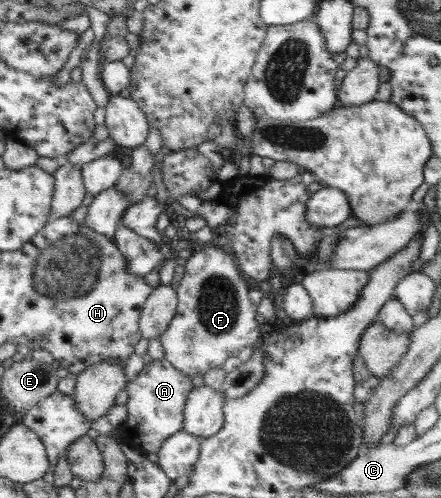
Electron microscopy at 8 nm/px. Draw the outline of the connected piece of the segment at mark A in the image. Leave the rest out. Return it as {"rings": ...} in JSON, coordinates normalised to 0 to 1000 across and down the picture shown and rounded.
{"rings":[[[376,717],[331,731],[286,775],[293,797],[286,805],[286,853],[297,869],[283,869],[279,882],[338,912],[356,914],[383,878],[417,861],[417,825],[438,779],[431,755],[401,741]]]}

